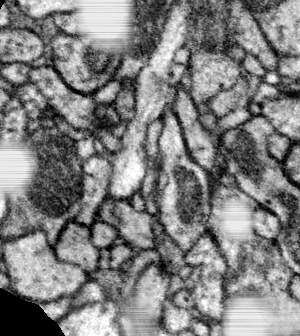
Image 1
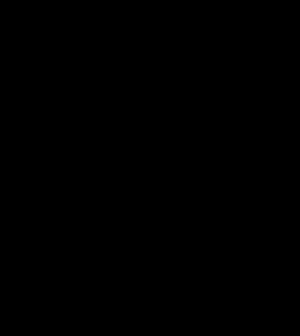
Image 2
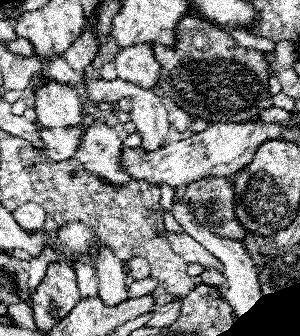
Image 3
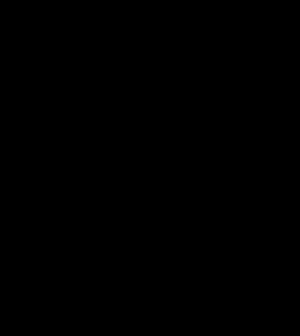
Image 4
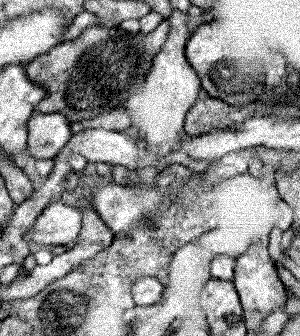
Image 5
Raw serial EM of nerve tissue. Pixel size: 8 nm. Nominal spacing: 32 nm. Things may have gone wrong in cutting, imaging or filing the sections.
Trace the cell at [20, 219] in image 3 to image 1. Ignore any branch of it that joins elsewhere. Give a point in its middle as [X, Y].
[266, 224]

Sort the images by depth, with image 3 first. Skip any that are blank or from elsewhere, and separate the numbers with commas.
3, 5, 1

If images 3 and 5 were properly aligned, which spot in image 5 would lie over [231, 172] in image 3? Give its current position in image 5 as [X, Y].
[196, 92]

